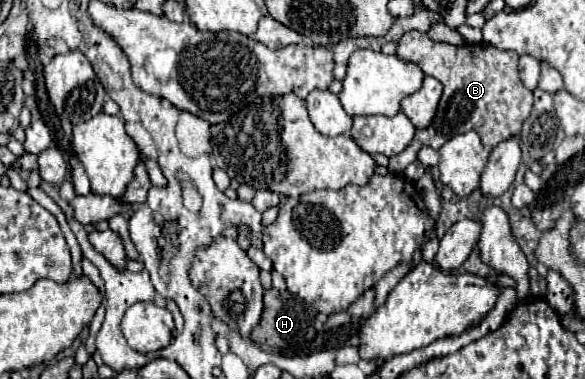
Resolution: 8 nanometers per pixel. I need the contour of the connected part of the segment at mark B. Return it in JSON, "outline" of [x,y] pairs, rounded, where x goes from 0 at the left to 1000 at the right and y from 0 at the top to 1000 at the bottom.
{"outline":[[[697,82],[680,113],[680,145],[715,166],[725,198],[738,198],[756,214],[759,245],[738,330],[725,346],[711,346],[701,383],[687,404],[667,414],[663,451],[670,462],[687,456],[711,420],[721,383],[752,393],[756,377],[797,346],[814,346],[824,383],[831,393],[844,393],[872,356],[885,356],[896,314],[909,293],[909,240],[903,240],[889,214],[882,135],[858,135],[834,113],[817,113],[810,124],[797,113],[790,124],[776,124],[769,113],[745,113],[728,87]]]}

